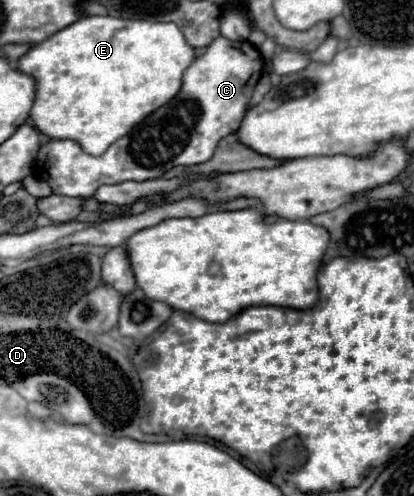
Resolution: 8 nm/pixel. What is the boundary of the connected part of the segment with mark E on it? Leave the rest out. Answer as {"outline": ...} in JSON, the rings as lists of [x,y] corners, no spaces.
{"outline":[[[81,16],[77,22],[73,22],[71,26],[59,30],[57,34],[49,36],[47,40],[43,40],[41,44],[33,46],[25,56],[21,56],[19,60],[19,70],[33,76],[37,82],[37,96],[35,96],[35,104],[31,108],[31,120],[35,122],[35,126],[49,138],[69,138],[79,142],[79,146],[83,146],[83,150],[91,156],[99,156],[103,154],[115,140],[123,138],[123,134],[127,134],[133,126],[137,126],[139,122],[143,122],[143,118],[147,118],[149,114],[153,114],[159,106],[165,106],[171,98],[175,98],[175,94],[181,90],[181,78],[183,72],[191,66],[191,62],[195,60],[195,48],[187,44],[187,40],[183,38],[183,32],[173,24],[173,22],[155,22],[155,20],[123,20],[123,18],[113,18],[113,16]]]}

